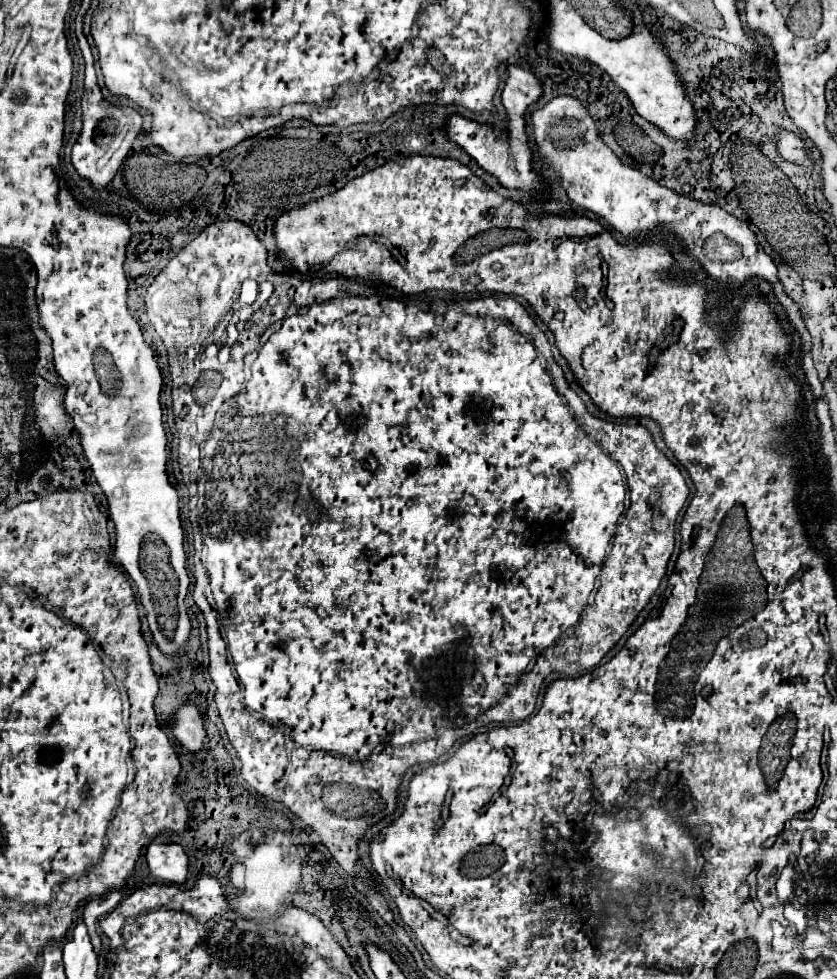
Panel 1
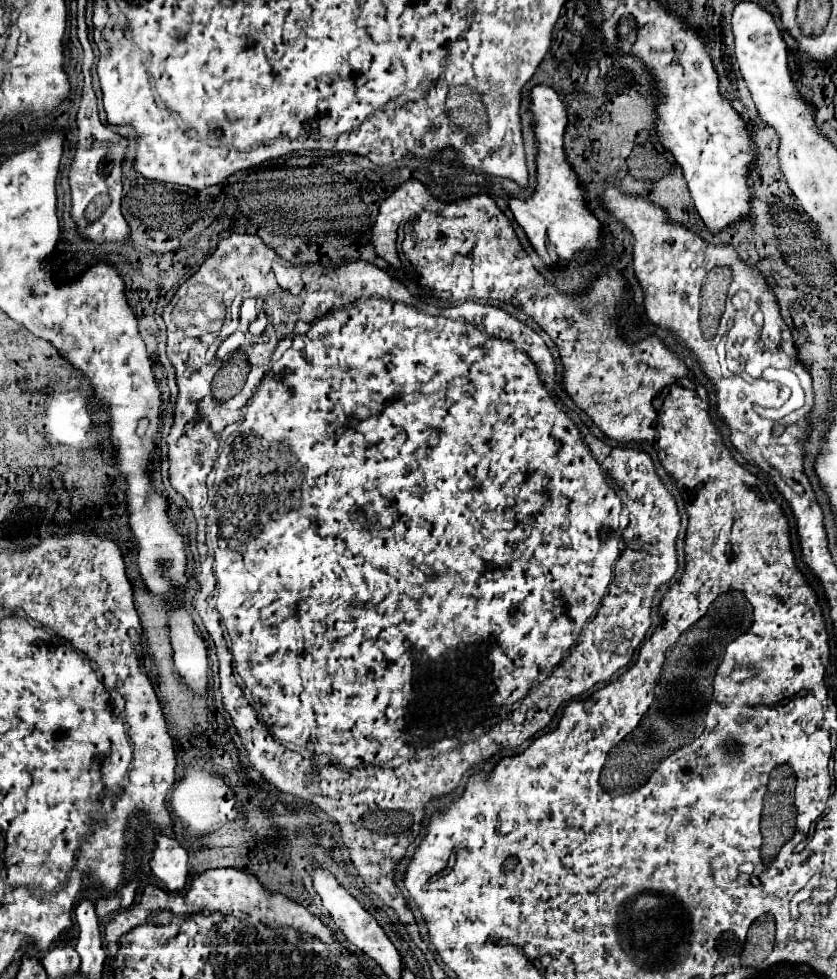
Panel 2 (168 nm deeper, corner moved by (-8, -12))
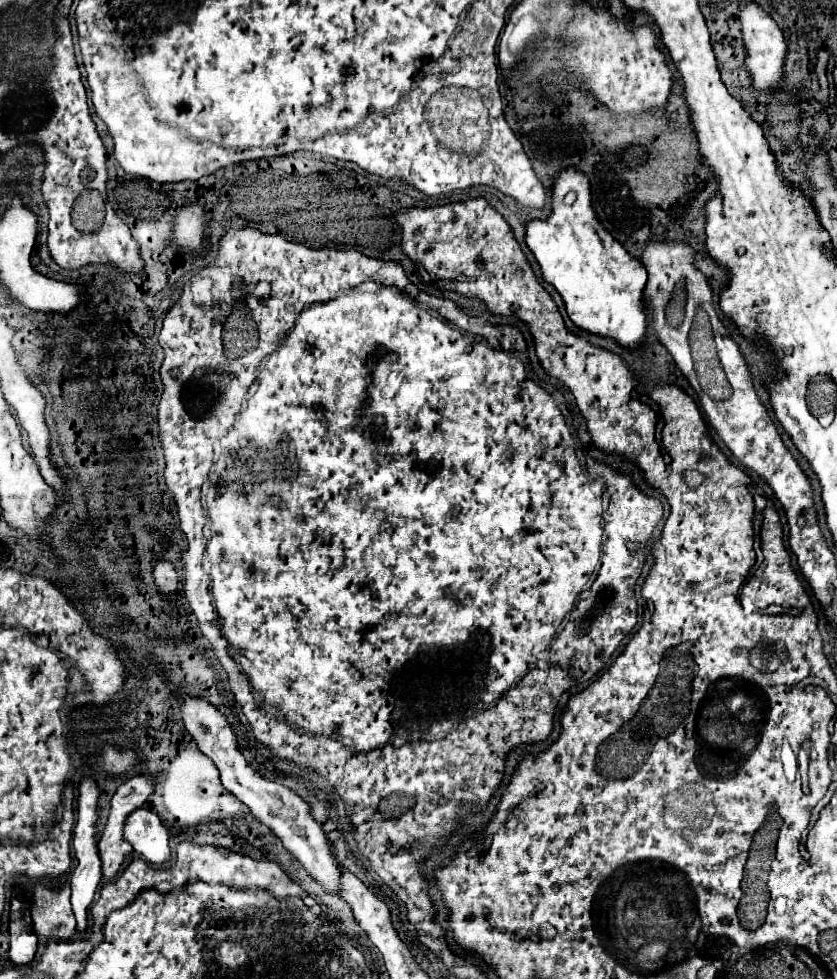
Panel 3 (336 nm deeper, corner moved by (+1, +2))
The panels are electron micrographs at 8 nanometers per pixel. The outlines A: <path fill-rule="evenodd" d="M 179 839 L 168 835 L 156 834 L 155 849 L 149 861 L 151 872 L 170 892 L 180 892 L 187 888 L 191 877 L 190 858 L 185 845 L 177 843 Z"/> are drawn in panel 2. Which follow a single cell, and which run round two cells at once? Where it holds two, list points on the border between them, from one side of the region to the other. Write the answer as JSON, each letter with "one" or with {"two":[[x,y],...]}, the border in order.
{"A":"one"}

